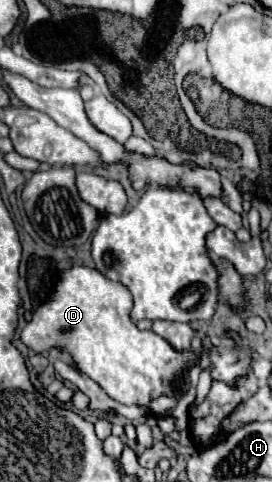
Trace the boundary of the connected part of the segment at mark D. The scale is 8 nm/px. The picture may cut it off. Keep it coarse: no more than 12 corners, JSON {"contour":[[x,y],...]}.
{"contour":[[72,265],[20,339],[66,349],[112,399],[188,395],[186,373],[230,383],[252,351],[174,347],[130,321],[132,295]]}

